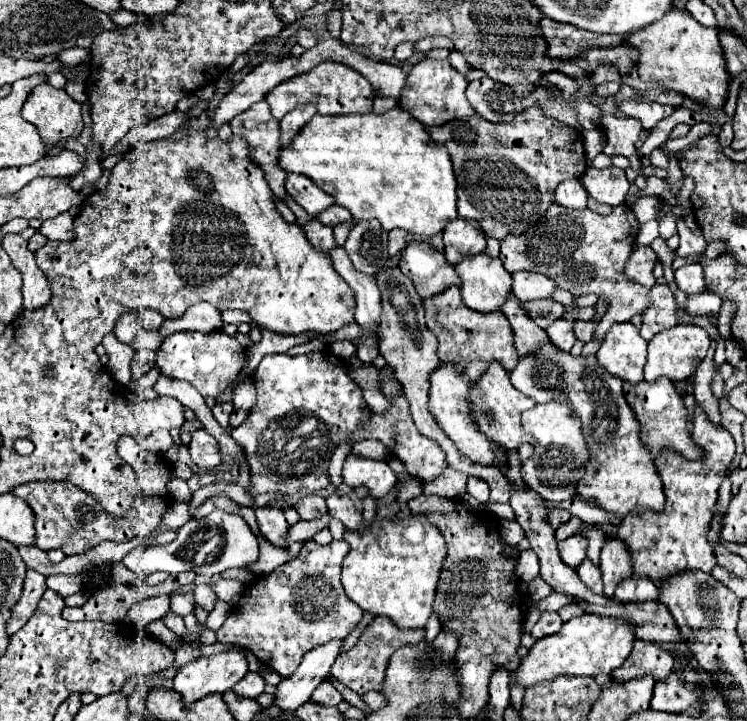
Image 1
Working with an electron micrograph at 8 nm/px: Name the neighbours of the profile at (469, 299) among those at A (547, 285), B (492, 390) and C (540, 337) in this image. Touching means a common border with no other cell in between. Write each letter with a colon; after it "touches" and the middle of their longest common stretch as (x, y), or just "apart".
A: touches (513, 283)
B: apart
C: touches (505, 301)

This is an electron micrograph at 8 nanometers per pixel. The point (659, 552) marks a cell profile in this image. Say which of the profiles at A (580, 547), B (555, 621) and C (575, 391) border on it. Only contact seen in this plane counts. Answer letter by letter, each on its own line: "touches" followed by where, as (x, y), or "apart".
A: apart
B: apart
C: touches (663, 493)

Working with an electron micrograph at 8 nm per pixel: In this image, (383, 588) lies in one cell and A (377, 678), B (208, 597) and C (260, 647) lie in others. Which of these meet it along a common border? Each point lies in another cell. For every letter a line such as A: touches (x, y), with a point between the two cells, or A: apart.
A: touches (397, 626)
B: apart
C: touches (340, 579)

